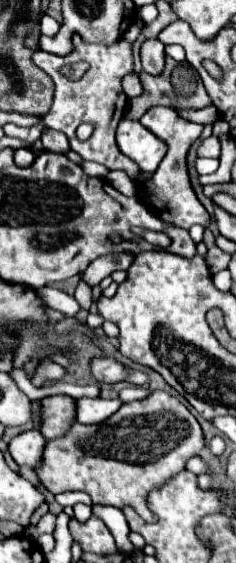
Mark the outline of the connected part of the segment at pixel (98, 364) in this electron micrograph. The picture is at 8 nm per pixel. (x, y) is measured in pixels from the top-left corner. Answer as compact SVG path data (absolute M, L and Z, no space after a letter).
M92 358L90 360L90 374L98 380L98 384L112 384L112 382L122 382L128 378L130 368L122 364L116 358Z

